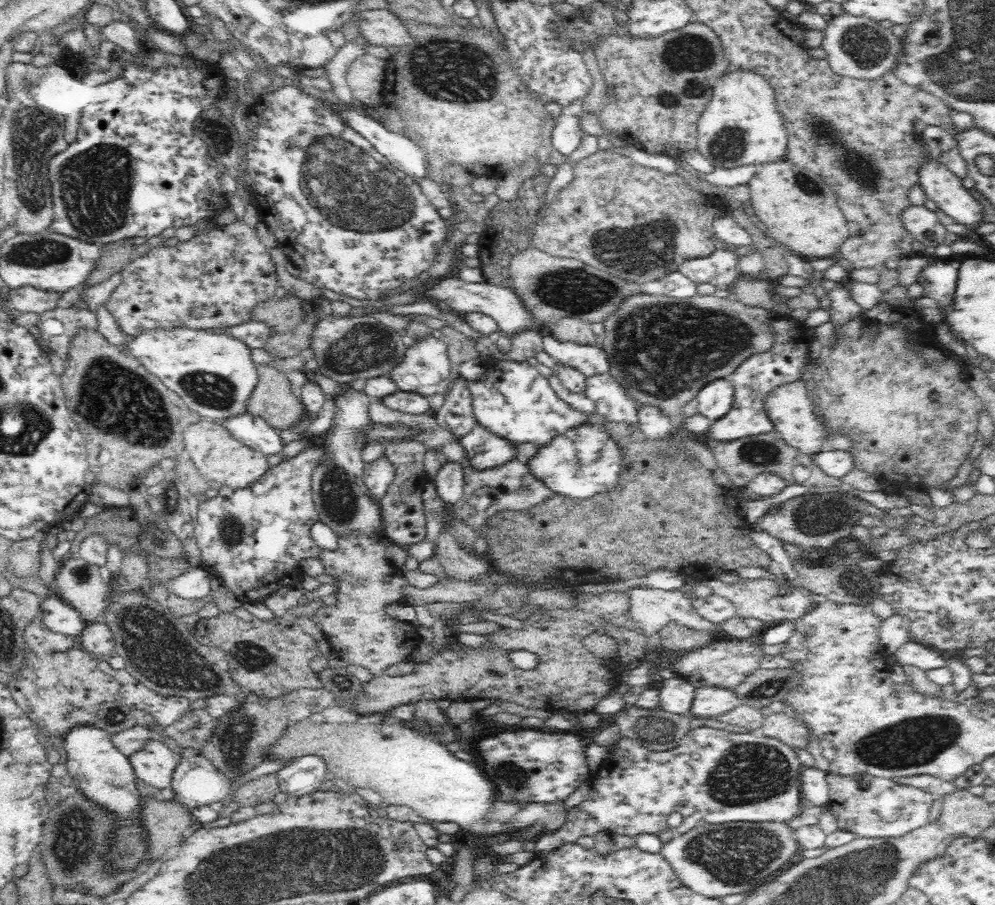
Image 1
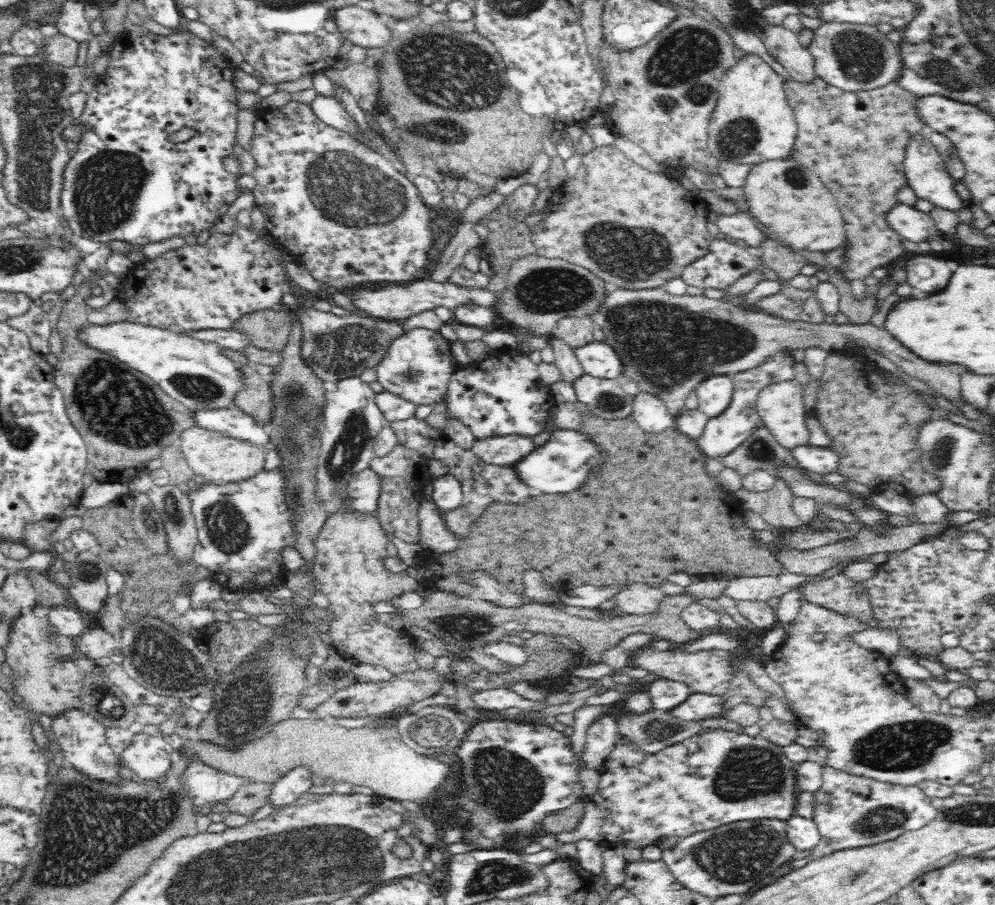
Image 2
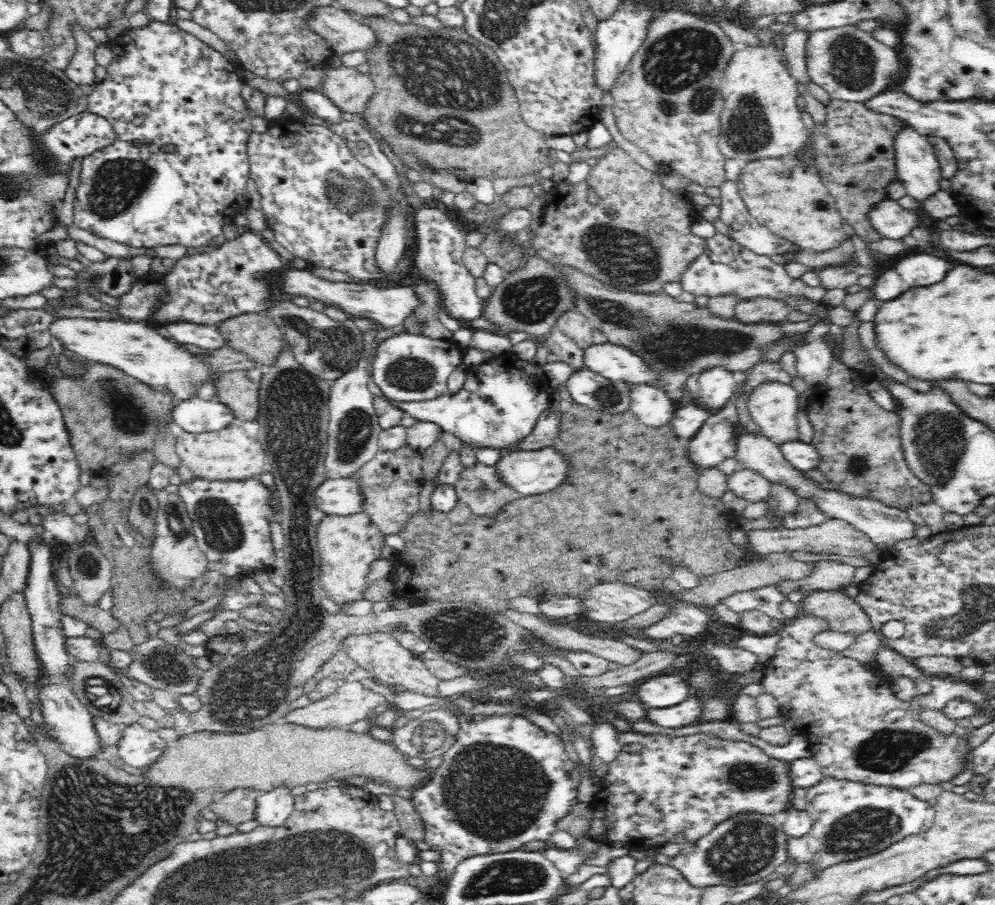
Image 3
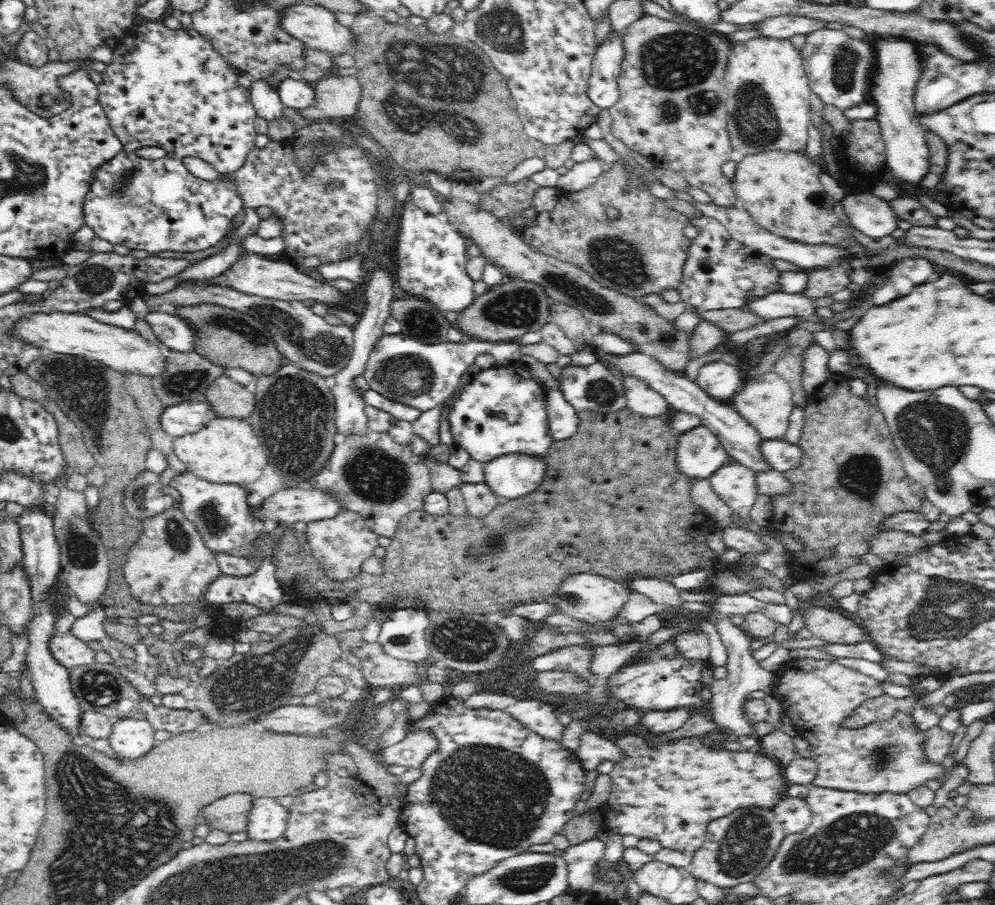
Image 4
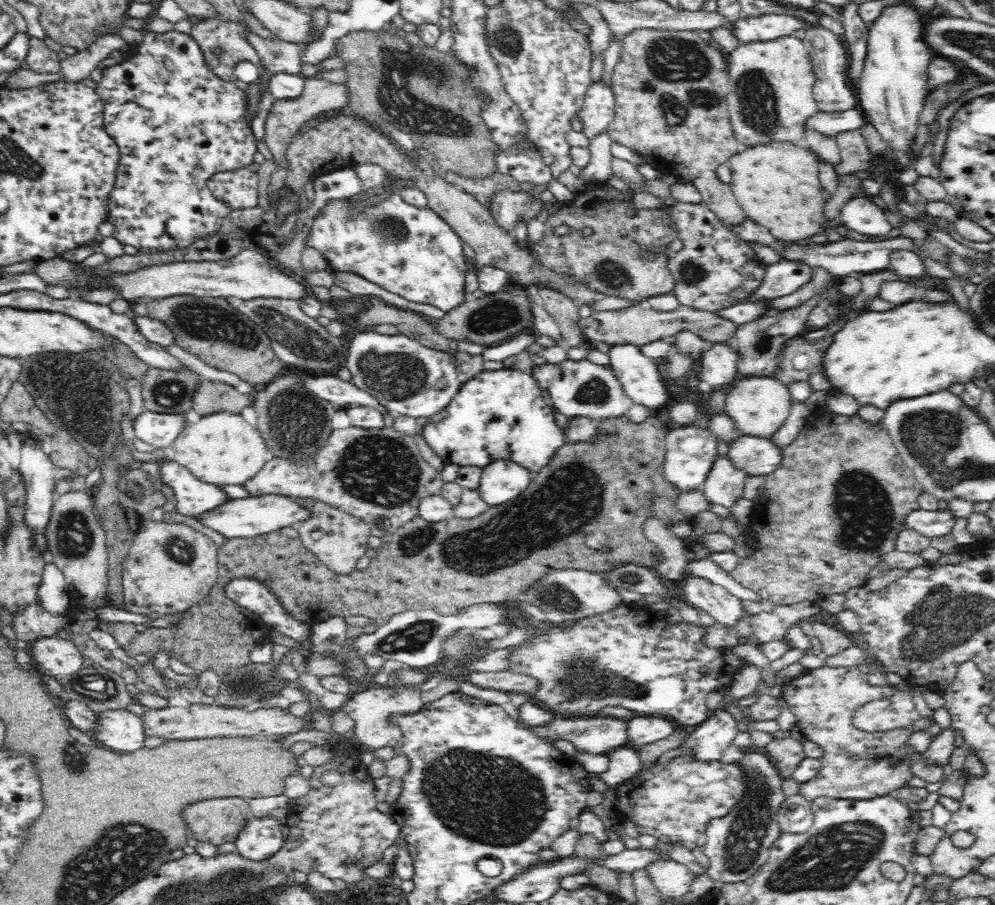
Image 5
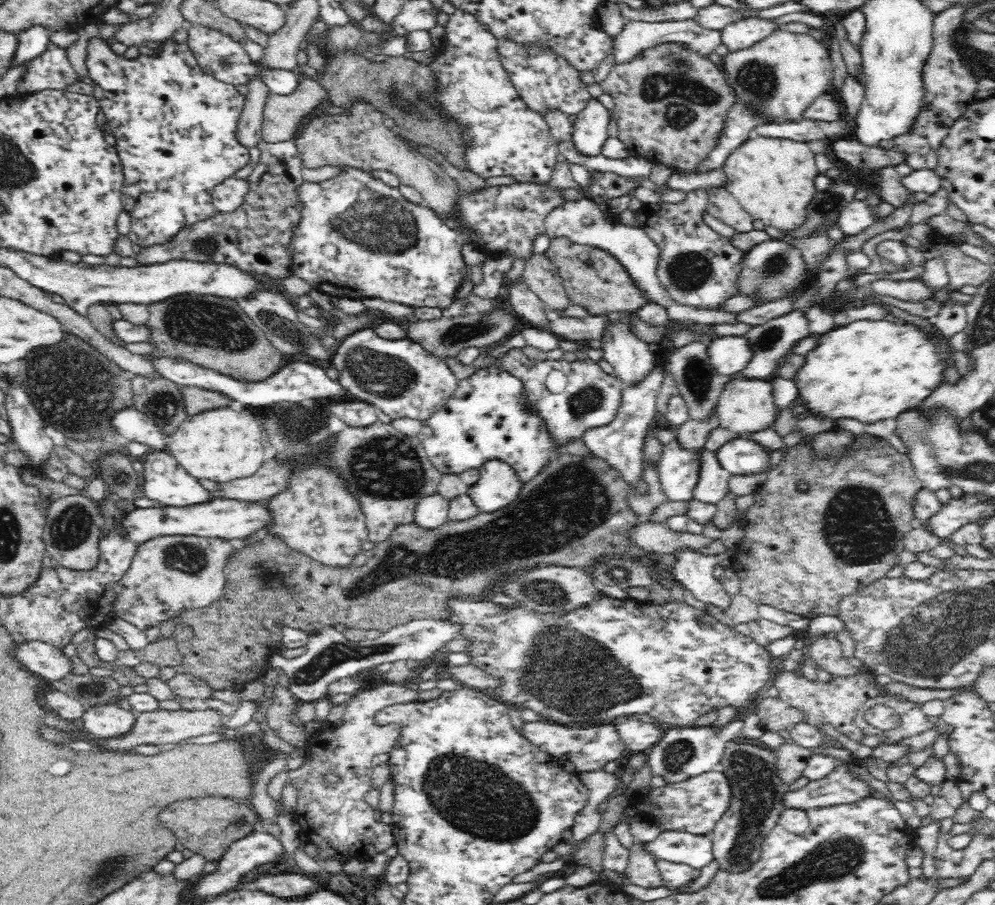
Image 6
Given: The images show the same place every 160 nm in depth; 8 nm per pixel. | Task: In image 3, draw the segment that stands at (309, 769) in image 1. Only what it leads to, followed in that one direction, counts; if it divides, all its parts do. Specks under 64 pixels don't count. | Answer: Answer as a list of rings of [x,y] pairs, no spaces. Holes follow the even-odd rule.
[[[280,785],[274,787],[270,792],[261,792],[256,802],[256,820],[260,825],[276,826],[281,825],[292,814],[295,807],[295,800],[288,787]]]

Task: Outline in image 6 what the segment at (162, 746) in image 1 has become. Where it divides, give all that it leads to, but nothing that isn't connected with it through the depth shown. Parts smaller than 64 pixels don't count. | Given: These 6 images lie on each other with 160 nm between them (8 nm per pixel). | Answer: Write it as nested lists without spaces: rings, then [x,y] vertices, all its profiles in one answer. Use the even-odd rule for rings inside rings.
[[[115,702],[86,709],[79,726],[97,740],[120,739],[127,735],[136,724],[133,711],[125,710]]]

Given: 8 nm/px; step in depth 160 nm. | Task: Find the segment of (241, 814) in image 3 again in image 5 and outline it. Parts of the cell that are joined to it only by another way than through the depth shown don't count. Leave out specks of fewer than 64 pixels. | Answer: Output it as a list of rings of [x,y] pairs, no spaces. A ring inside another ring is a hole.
[[[237,796],[190,804],[184,814],[190,834],[216,846],[234,841],[252,817],[247,801]]]

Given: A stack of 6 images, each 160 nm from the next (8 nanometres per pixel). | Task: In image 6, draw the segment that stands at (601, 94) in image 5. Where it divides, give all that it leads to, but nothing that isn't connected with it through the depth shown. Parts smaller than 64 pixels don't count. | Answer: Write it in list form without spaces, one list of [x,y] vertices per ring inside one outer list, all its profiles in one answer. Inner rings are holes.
[[[589,98],[585,107],[576,113],[572,124],[572,140],[576,149],[588,155],[601,152],[608,136],[608,124],[612,116],[598,98]]]

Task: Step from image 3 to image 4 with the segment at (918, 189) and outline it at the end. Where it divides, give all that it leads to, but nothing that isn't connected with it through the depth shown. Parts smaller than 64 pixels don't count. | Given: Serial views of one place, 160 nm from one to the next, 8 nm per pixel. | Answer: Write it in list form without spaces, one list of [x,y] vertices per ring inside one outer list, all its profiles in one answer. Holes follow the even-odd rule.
[[[884,36],[884,38],[877,38],[872,40],[873,46],[877,55],[876,76],[872,78],[872,86],[870,86],[870,101],[874,101],[878,108],[876,119],[879,120],[881,133],[886,147],[886,164],[888,170],[892,173],[893,178],[908,182],[908,184],[919,185],[926,174],[930,174],[930,149],[928,148],[926,131],[918,124],[915,117],[915,106],[913,103],[914,87],[916,81],[920,78],[921,63],[920,56],[917,55],[916,43],[912,40],[900,37]]]

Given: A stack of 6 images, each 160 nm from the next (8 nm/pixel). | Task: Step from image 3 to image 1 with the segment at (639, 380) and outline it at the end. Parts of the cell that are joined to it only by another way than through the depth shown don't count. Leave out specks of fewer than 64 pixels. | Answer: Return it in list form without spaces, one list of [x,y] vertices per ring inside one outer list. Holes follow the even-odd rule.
[[[544,333],[543,350],[559,366],[567,366],[587,377],[609,372],[607,354],[602,347],[561,341]]]

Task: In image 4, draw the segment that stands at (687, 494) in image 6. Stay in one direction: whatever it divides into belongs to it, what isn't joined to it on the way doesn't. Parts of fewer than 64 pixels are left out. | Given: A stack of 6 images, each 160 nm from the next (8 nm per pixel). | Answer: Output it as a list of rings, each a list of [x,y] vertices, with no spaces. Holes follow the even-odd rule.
[[[702,425],[680,435],[680,444],[676,446],[676,454],[677,467],[680,468],[682,475],[688,476],[690,480],[711,478],[716,470],[730,463],[729,454],[719,438]]]

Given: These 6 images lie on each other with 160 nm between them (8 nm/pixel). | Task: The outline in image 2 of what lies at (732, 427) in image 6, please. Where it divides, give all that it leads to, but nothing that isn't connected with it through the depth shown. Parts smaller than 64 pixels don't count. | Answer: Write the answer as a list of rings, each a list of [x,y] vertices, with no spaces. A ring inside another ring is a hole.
[[[782,381],[764,388],[757,399],[756,409],[765,427],[780,445],[789,449],[811,445],[811,433],[807,426],[809,409],[805,402],[804,388],[797,381]]]

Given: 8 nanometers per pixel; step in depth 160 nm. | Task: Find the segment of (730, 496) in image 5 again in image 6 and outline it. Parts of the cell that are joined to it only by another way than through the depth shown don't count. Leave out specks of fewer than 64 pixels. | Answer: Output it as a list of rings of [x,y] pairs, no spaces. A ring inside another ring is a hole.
[[[705,449],[700,479],[696,484],[693,498],[700,502],[716,505],[722,498],[726,498],[730,494],[730,486],[728,486],[730,476],[732,474],[719,462],[716,451]]]

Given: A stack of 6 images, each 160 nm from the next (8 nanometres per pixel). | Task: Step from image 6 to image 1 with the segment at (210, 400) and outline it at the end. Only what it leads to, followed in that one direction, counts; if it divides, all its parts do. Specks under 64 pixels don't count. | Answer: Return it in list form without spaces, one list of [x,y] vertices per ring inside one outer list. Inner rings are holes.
[[[259,364],[259,378],[248,402],[248,411],[263,418],[273,428],[294,431],[309,418],[309,410],[302,398],[294,392],[286,373],[270,364]]]

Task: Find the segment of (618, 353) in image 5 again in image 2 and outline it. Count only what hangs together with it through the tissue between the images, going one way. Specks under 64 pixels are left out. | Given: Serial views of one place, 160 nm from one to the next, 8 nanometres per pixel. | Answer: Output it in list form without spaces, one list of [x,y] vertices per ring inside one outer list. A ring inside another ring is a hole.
[[[640,393],[633,400],[633,420],[646,433],[661,433],[676,429],[676,418],[668,413],[668,408],[658,397]]]

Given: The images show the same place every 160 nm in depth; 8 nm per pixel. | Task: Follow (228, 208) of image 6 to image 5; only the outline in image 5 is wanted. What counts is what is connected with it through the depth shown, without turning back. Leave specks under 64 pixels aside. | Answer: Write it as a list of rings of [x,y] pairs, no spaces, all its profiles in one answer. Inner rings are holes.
[[[257,166],[234,169],[231,171],[217,172],[207,178],[208,188],[215,193],[216,197],[223,200],[234,211],[254,209],[258,207],[258,190],[260,190],[260,176],[256,173]]]

